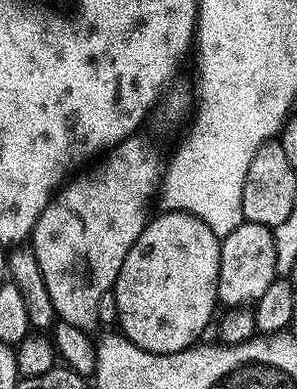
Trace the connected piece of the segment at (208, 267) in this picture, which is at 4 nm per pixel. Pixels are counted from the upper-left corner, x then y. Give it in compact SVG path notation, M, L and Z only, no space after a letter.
M167 211L162 214L156 214L148 222L141 237L137 237L133 249L129 249L113 288L115 311L119 314L120 325L123 326L120 327L122 334L126 335L139 351L148 351L154 355L186 351L198 340L195 338L210 325L211 313L217 308L221 242L220 236L214 235L194 215L182 211Z

